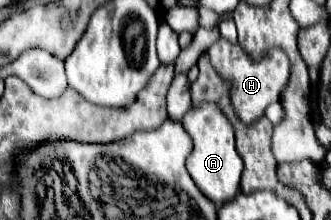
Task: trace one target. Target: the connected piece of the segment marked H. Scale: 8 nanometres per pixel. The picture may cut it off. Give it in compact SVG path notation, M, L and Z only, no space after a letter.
M219 39L215 41L209 51L207 51L211 65L215 67L215 71L225 79L225 83L229 85L229 97L235 109L235 115L243 121L243 123L255 123L259 117L263 117L265 109L275 103L281 95L281 91L287 87L285 83L289 83L289 75L291 75L291 67L289 67L289 59L281 49L273 49L269 51L261 61L251 61L247 55L243 57L241 47L229 43L227 39Z

